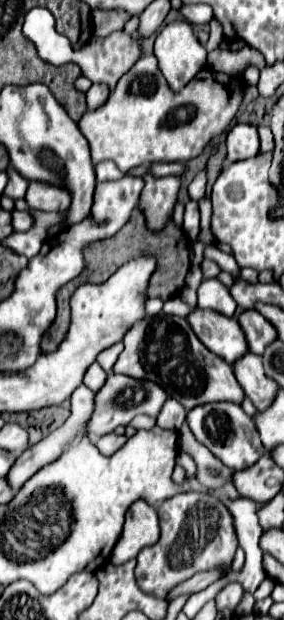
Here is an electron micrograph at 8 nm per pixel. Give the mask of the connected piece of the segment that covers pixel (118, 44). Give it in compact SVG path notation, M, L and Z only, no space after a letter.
M117 31L105 39L91 39L87 45L73 51L73 63L77 63L83 75L93 83L107 83L109 89L113 89L117 79L141 57L139 43L139 39Z

